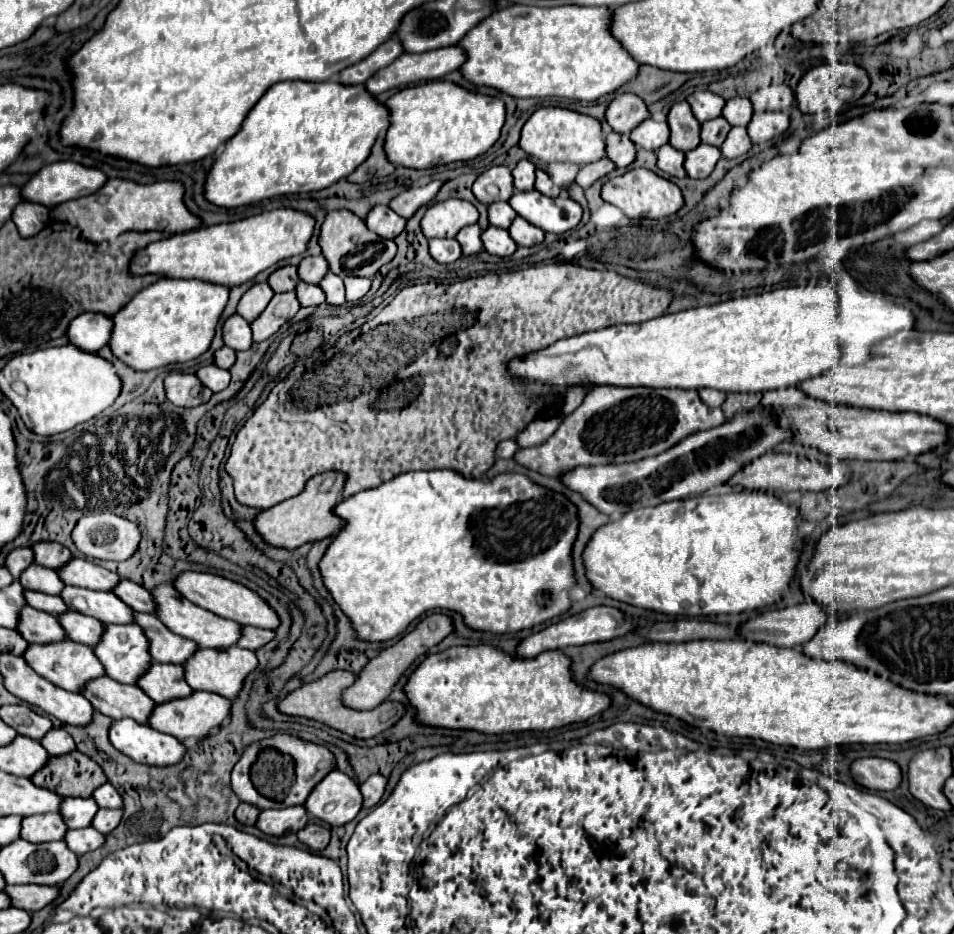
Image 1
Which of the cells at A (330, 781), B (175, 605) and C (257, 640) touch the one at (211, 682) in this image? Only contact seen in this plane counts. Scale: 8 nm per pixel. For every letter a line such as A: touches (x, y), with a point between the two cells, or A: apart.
A: apart
B: touches (216, 648)
C: touches (244, 648)

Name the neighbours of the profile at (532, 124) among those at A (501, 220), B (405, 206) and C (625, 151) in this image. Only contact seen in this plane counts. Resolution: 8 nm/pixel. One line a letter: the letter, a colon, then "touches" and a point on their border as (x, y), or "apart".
A: apart
B: apart
C: touches (605, 146)

